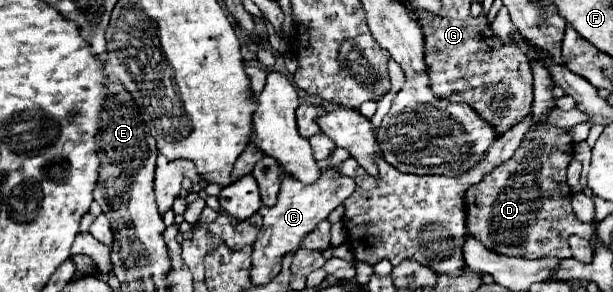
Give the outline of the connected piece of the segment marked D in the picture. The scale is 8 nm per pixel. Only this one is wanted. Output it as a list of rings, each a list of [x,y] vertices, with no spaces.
[[[539,60],[533,62],[533,118],[537,124],[523,138],[519,150],[509,162],[505,162],[505,166],[497,166],[493,174],[467,190],[467,228],[485,248],[503,256],[537,260],[547,258],[549,254],[557,254],[565,258],[569,256],[567,238],[571,234],[577,234],[585,240],[591,240],[593,224],[579,222],[575,218],[571,206],[571,188],[565,178],[567,166],[573,158],[573,136],[571,130],[563,130],[557,126],[543,128],[547,114],[555,108],[555,96],[551,92],[555,84],[545,64],[539,64]]]

